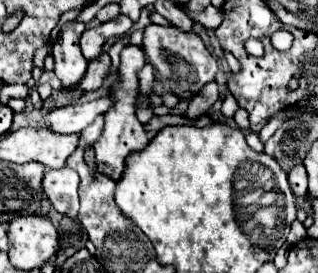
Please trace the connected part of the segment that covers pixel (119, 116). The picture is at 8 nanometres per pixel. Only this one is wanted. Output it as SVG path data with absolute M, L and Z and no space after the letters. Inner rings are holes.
M126 45L120 53L120 67L118 67L118 73L120 73L120 81L114 83L114 97L118 97L118 105L114 105L114 109L110 109L110 113L106 113L104 117L104 131L102 135L98 137L98 141L94 143L94 151L96 151L96 163L98 163L98 171L114 181L118 181L124 173L124 167L126 167L126 159L130 153L134 151L142 151L146 149L146 145L150 143L142 123L138 121L136 117L136 109L134 109L134 101L136 101L136 91L138 91L138 77L136 77L136 71L144 67L144 51L136 45Z

